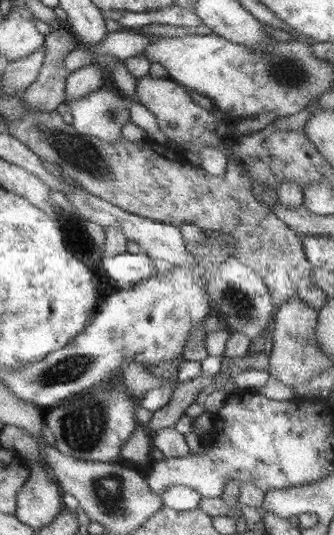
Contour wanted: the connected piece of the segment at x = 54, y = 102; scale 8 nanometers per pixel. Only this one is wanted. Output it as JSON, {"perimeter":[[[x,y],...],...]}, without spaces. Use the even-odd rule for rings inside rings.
{"perimeter":[[[64,23],[64,26],[51,31],[44,38],[46,55],[36,80],[22,96],[24,107],[53,112],[66,100],[66,80],[68,72],[65,59],[68,53],[80,45],[77,35]]]}

